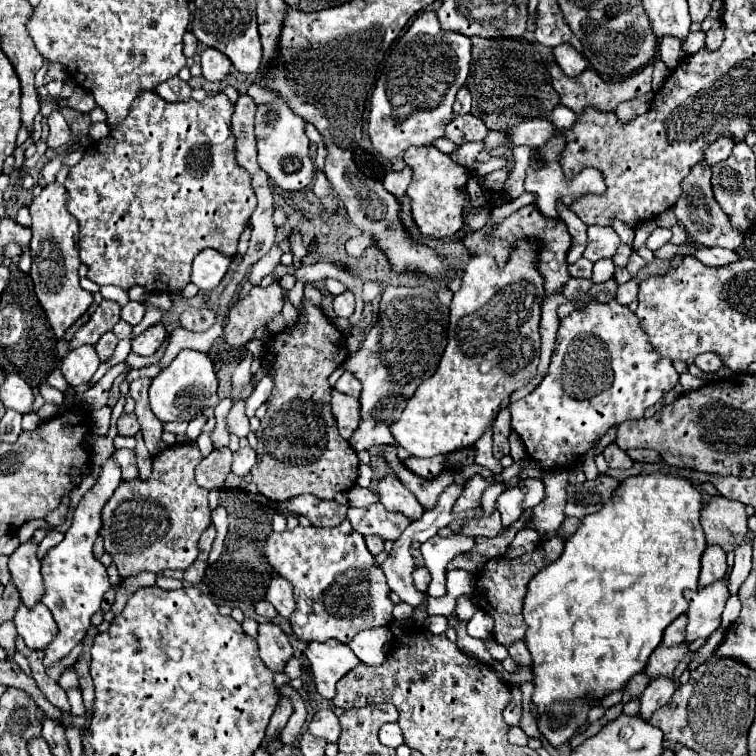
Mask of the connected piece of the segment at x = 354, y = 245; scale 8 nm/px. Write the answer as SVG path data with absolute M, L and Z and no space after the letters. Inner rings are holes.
M362 234L359 237L349 239L345 244L345 249L350 256L360 257L367 247L374 243L374 237L369 234Z

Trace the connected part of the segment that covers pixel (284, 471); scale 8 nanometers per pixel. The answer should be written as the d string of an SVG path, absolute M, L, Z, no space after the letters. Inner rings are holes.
M306 297L302 299L302 303L304 303L304 311L302 311L304 319L298 319L294 325L282 329L280 333L272 333L270 347L264 347L264 357L262 357L268 369L268 375L274 379L274 387L272 387L270 397L266 399L268 411L256 431L258 465L250 471L250 479L256 483L258 491L272 501L288 501L304 493L312 493L320 499L334 499L336 493L348 491L356 485L358 465L360 465L350 443L340 437L336 419L330 411L332 387L328 383L328 377L348 357L346 339L336 329L336 325L320 311L320 307L316 307ZM266 349L278 349L278 351L266 357Z

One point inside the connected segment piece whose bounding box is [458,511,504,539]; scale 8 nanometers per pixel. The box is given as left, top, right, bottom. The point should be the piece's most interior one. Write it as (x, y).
(490, 526)

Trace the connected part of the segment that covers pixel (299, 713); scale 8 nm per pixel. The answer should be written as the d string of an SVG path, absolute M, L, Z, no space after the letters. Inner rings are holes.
M290 685L280 687L280 691L282 691L282 693L288 693L288 695L292 697L292 705L294 705L294 713L292 713L292 717L288 719L286 727L282 729L280 741L282 741L284 745L292 745L292 743L298 739L298 735L302 733L302 725L304 725L304 721L306 721L306 707L304 707L304 701L300 699L298 691L292 689Z

